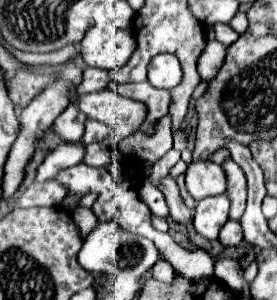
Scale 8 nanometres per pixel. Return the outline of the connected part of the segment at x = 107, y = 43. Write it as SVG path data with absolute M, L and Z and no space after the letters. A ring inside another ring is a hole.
M95 24L81 40L81 58L87 66L119 70L135 52L133 36L127 30Z

